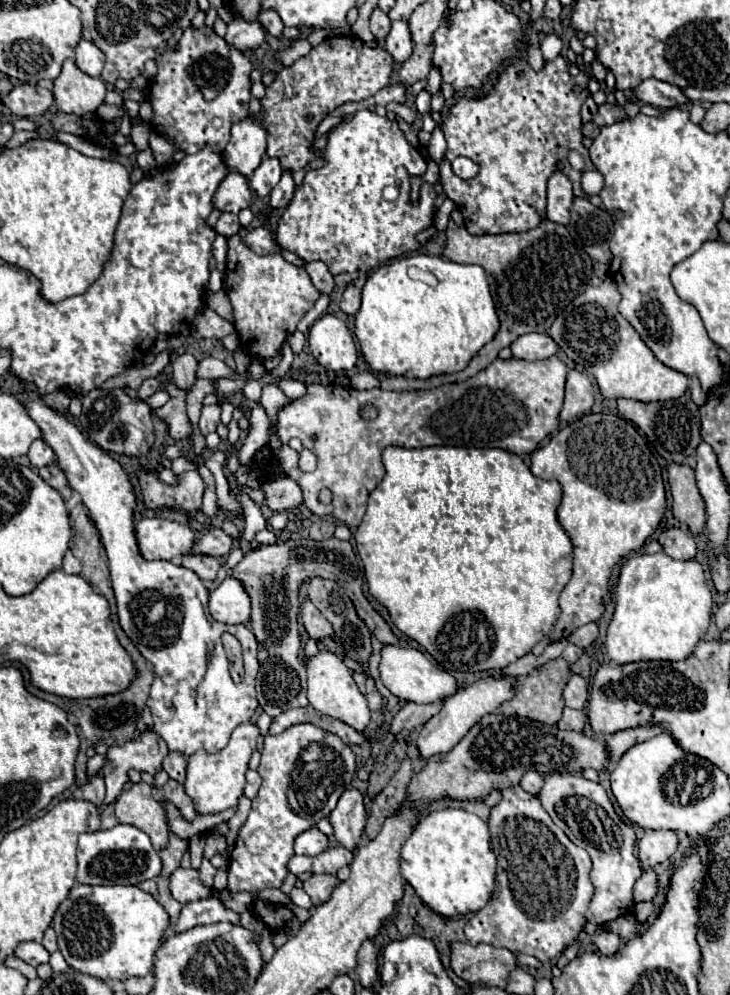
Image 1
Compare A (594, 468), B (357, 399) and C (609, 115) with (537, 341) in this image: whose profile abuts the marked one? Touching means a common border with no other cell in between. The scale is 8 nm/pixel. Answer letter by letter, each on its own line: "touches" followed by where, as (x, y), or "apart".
A: apart
B: touches (533, 360)
C: apart

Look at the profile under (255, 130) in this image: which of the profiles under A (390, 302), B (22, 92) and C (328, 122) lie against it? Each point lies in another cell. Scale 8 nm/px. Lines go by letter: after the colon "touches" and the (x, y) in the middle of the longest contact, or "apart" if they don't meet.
A: apart
B: apart
C: apart

